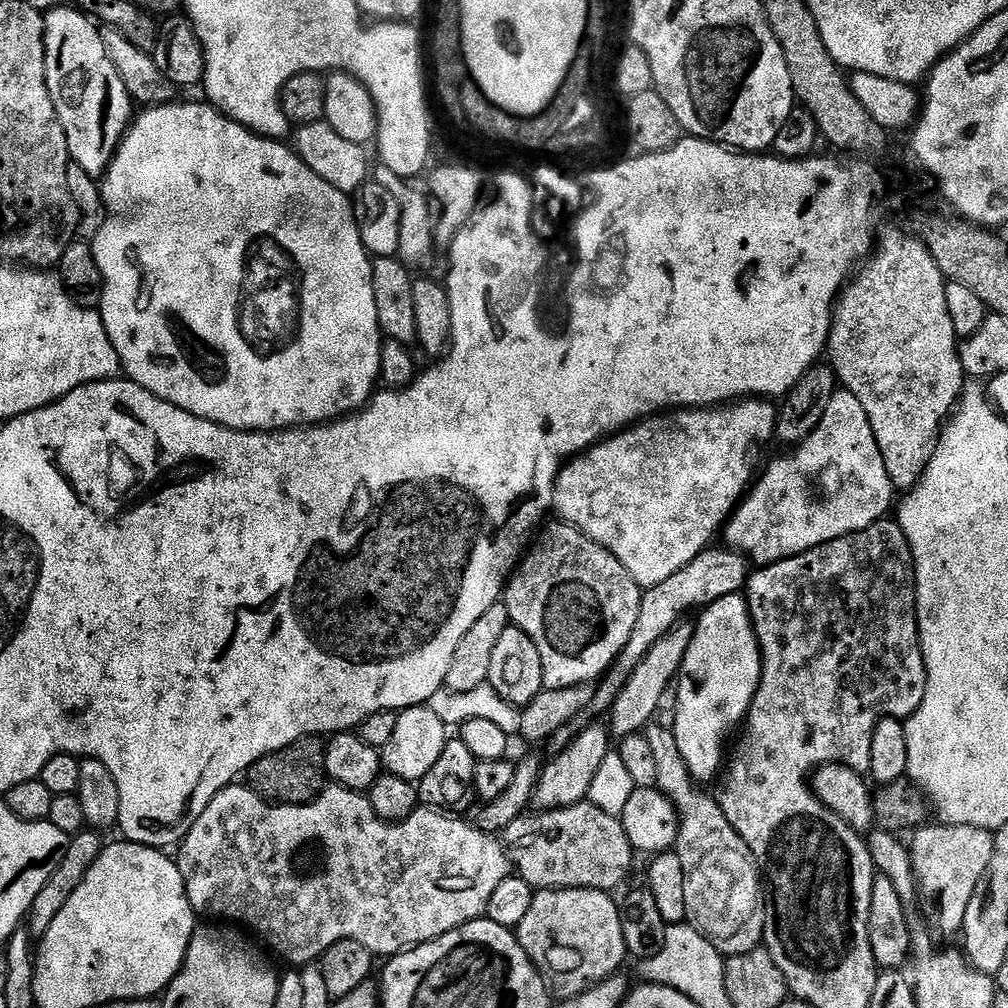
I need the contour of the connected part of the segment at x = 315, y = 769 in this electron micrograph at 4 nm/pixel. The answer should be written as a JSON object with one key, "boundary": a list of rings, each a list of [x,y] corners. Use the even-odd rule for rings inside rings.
{"boundary":[[[302,736],[298,742],[278,750],[274,754],[266,754],[266,758],[254,762],[254,766],[248,768],[246,773],[247,787],[273,805],[310,803],[326,787],[325,747],[326,744],[323,739],[314,736]]]}

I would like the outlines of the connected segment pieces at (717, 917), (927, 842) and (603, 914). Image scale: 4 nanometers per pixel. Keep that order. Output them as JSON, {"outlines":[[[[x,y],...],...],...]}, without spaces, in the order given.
{"outlines":[[[[660,723],[649,724],[642,734],[654,756],[655,769],[658,772],[656,788],[671,800],[680,818],[680,832],[676,836],[674,850],[678,858],[682,858],[682,874],[686,874],[686,921],[725,958],[753,952],[755,948],[761,947],[766,922],[766,889],[760,868],[750,854],[750,846],[746,846],[746,842],[742,842],[734,826],[726,822],[726,814],[722,814],[719,799],[712,797],[711,800],[706,793],[696,789],[696,784],[692,781],[692,772],[683,760],[685,749],[678,742],[671,727],[667,723]]],[[[939,822],[916,829],[911,837],[918,896],[921,901],[924,899],[929,922],[942,935],[952,936],[955,932],[957,935],[963,929],[966,906],[970,906],[970,898],[974,898],[974,890],[978,890],[978,882],[982,882],[986,874],[986,866],[990,866],[995,841],[996,837],[989,829]]],[[[546,888],[537,891],[530,902],[530,911],[522,918],[519,928],[515,929],[516,939],[522,950],[532,960],[536,971],[544,977],[551,995],[557,1001],[572,1000],[590,990],[595,984],[608,980],[621,971],[628,956],[626,938],[622,938],[622,918],[620,904],[612,901],[607,892],[589,888]]]]}

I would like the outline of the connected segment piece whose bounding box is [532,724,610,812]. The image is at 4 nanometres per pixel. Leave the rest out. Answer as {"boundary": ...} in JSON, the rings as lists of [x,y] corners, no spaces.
{"boundary":[[[592,724],[581,727],[579,734],[566,746],[566,750],[560,756],[551,757],[543,765],[540,773],[540,781],[532,795],[532,808],[536,812],[553,812],[559,808],[569,808],[575,804],[582,804],[588,800],[588,791],[595,775],[606,761],[610,751],[610,732],[607,727],[600,724]]]}

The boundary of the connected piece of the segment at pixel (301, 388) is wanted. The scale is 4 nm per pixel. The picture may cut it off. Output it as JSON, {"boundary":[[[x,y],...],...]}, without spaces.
{"boundary":[[[207,102],[201,104],[158,104],[156,107],[145,107],[140,116],[133,119],[129,129],[120,141],[119,148],[116,149],[116,156],[112,159],[112,165],[108,167],[106,175],[102,180],[102,195],[106,215],[104,225],[98,230],[96,239],[91,241],[92,253],[98,262],[98,270],[104,279],[104,293],[100,299],[99,314],[102,322],[106,326],[106,334],[110,334],[110,342],[114,350],[118,350],[120,367],[123,375],[129,380],[133,380],[138,386],[150,390],[158,398],[186,410],[186,414],[194,414],[198,418],[206,418],[215,424],[221,424],[227,428],[237,428],[240,432],[274,432],[281,428],[294,428],[297,426],[315,426],[326,424],[333,420],[347,418],[353,412],[360,411],[369,400],[372,399],[378,388],[380,380],[380,346],[382,343],[382,333],[378,322],[378,306],[374,306],[374,286],[372,285],[372,265],[373,257],[364,248],[364,243],[360,237],[360,222],[357,209],[350,201],[349,193],[342,190],[334,190],[330,182],[325,182],[323,178],[318,178],[306,162],[287,143],[279,140],[269,140],[263,134],[249,132],[238,122],[219,112]]]}

